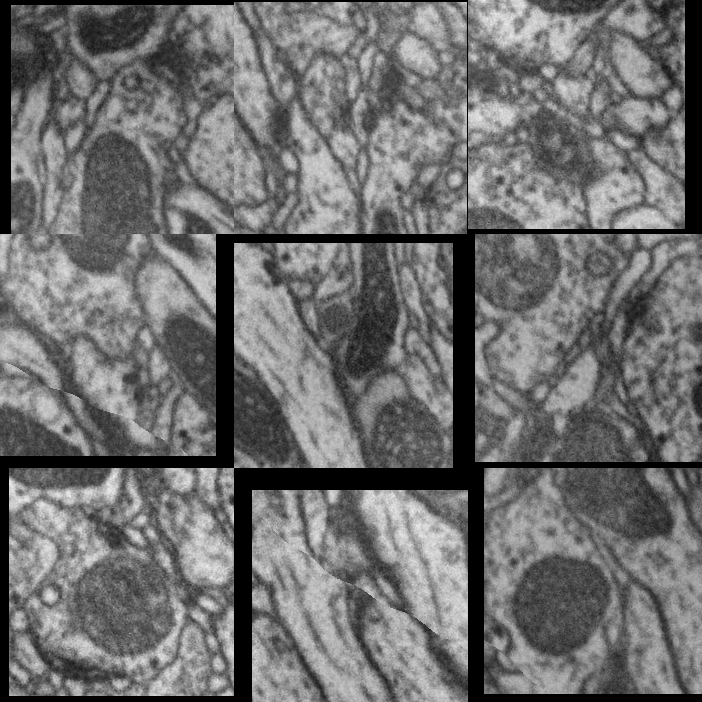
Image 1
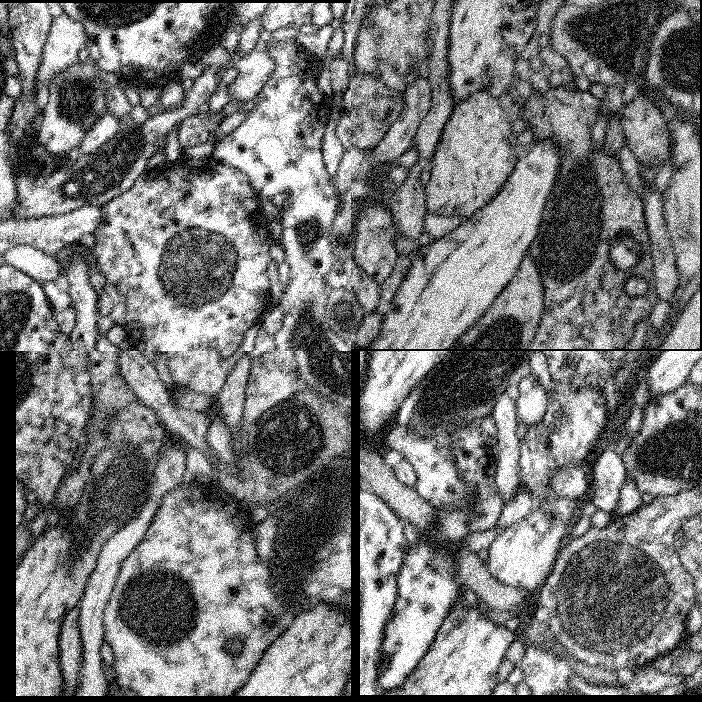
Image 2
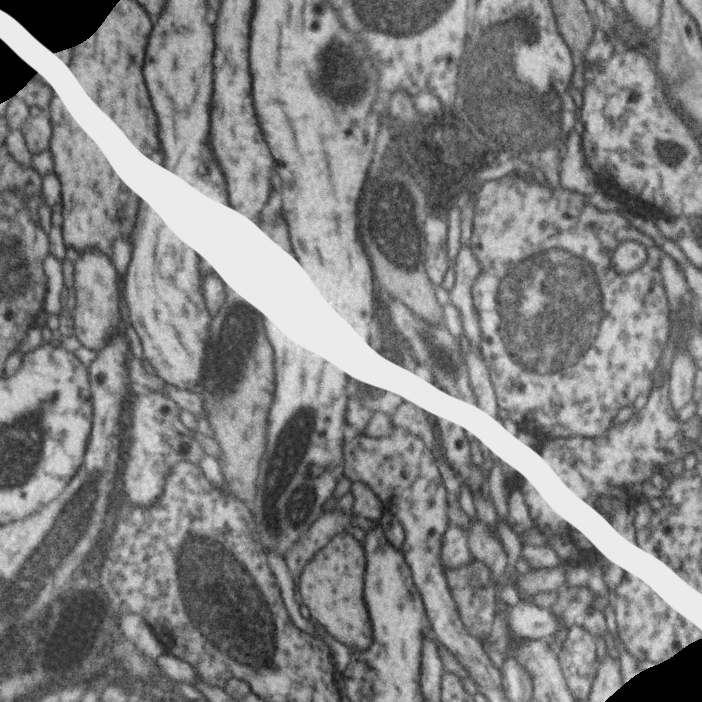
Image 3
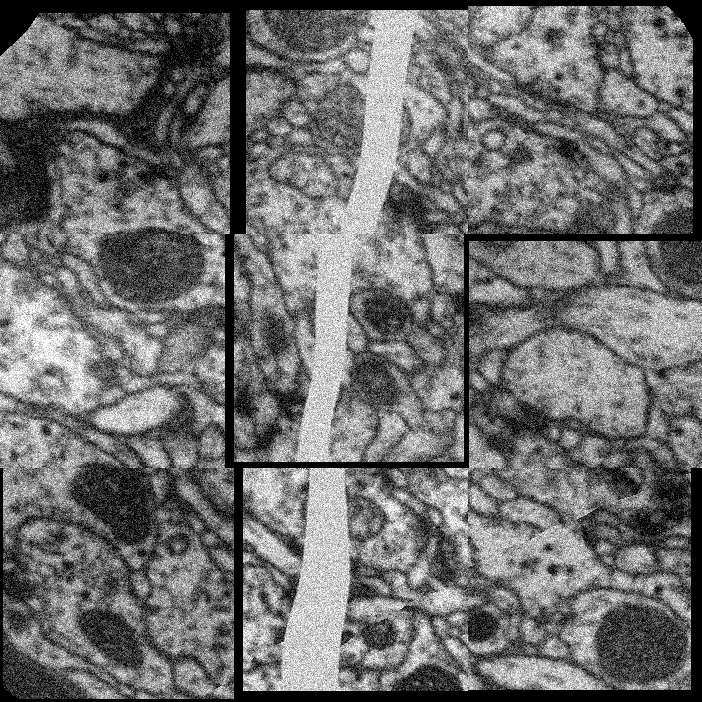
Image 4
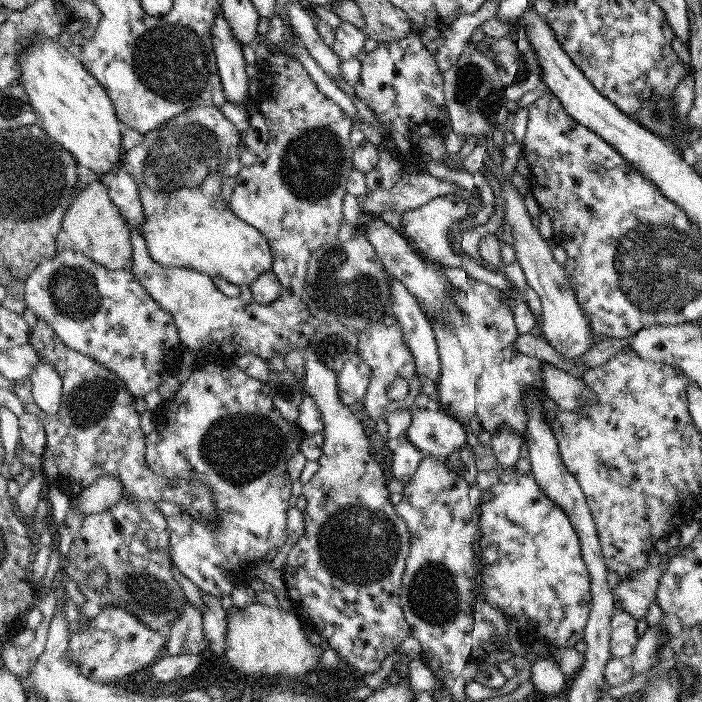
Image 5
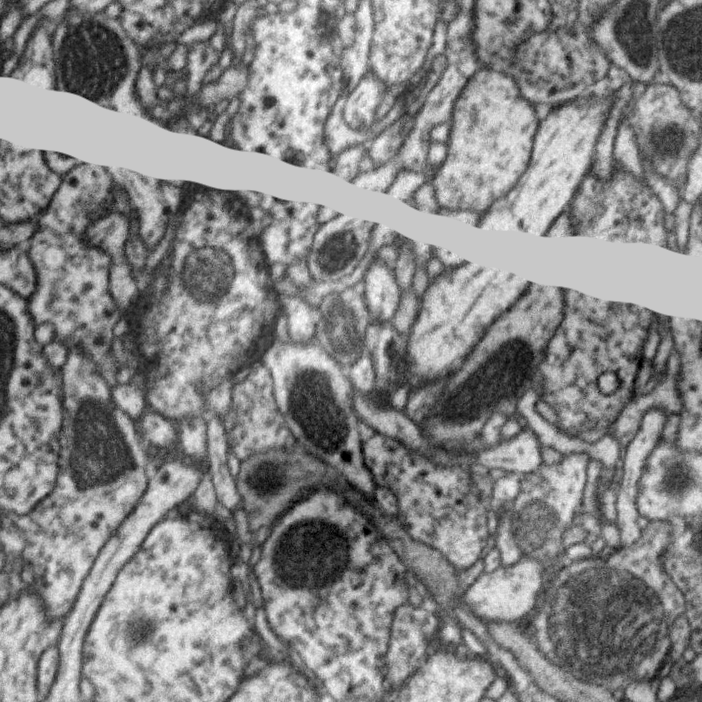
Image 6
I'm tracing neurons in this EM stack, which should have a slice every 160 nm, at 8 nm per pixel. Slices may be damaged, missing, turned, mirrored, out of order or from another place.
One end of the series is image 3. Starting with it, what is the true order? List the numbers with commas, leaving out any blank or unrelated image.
3, 1, 2, 6, 4, 5

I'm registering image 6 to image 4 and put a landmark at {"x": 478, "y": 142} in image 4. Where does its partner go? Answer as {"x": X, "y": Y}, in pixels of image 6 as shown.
{"x": 601, "y": 421}

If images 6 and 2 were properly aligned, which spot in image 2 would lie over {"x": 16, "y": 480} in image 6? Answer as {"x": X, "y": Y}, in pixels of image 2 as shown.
{"x": 39, "y": 446}

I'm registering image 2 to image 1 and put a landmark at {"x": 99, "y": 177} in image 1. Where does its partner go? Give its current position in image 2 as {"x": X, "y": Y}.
{"x": 599, "y": 176}

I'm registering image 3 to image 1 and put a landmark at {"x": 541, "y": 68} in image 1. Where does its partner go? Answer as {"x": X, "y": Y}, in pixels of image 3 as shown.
{"x": 685, "y": 461}

